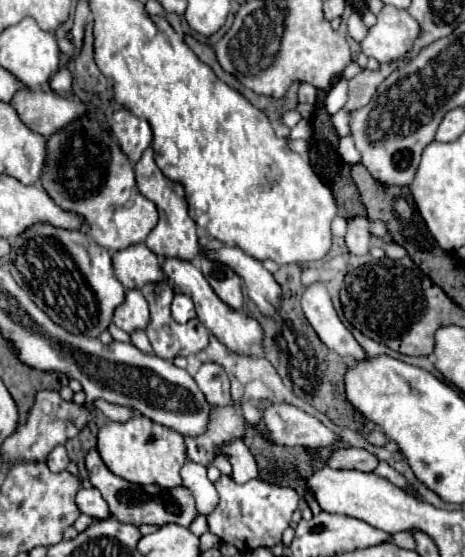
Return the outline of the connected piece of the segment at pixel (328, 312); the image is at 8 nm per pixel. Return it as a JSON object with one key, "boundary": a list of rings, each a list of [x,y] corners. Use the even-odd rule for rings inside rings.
{"boundary":[[[313,283],[305,287],[301,295],[301,309],[311,327],[317,331],[319,339],[329,349],[335,349],[347,361],[361,361],[367,357],[367,353],[361,349],[361,345],[355,341],[349,329],[341,323],[331,303],[329,291],[323,283]]]}

